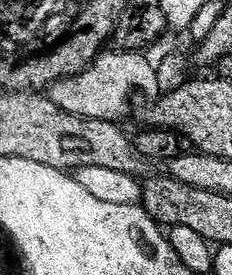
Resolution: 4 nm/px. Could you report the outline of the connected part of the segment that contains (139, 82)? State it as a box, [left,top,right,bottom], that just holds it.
[46,52,160,120]

